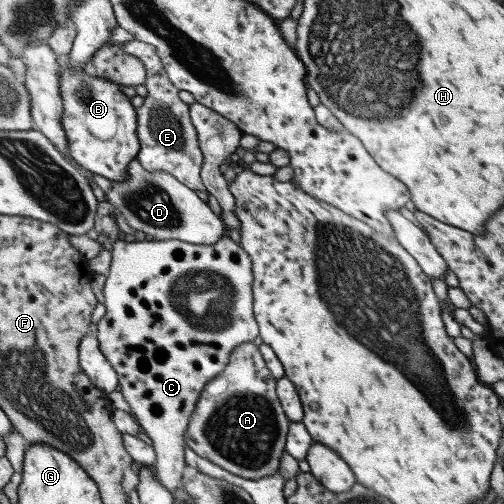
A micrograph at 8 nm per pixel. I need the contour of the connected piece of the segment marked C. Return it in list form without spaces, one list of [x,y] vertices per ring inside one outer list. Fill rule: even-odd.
[[[225,234],[220,239],[217,239],[213,244],[189,244],[177,239],[167,239],[161,241],[142,241],[142,242],[124,242],[115,240],[115,242],[108,246],[111,260],[109,265],[109,272],[103,285],[103,304],[104,314],[101,318],[94,319],[95,326],[97,328],[96,339],[98,342],[99,350],[101,354],[105,356],[107,362],[113,367],[113,370],[117,373],[119,392],[121,396],[125,399],[125,402],[129,405],[130,413],[137,421],[140,426],[140,430],[145,432],[147,436],[151,439],[151,447],[155,452],[155,462],[151,469],[153,470],[154,477],[161,483],[163,488],[168,491],[175,490],[180,486],[182,480],[183,469],[187,466],[185,460],[183,459],[183,446],[185,446],[183,433],[185,433],[185,428],[189,424],[189,419],[191,412],[193,412],[193,407],[199,398],[200,392],[209,380],[215,378],[222,370],[223,367],[228,363],[228,358],[230,352],[241,343],[246,343],[255,336],[258,335],[258,326],[255,322],[253,311],[252,311],[252,272],[251,272],[251,259],[249,255],[240,247],[239,244],[233,242],[227,234]],[[177,280],[177,306],[187,306],[189,298],[195,296],[195,300],[200,304],[196,304],[193,310],[202,311],[207,310],[207,332],[201,332],[193,326],[189,326],[185,322],[185,318],[173,310],[173,306],[169,304],[169,298],[171,296],[171,286],[173,282]],[[211,300],[217,300],[217,306],[207,306],[207,302]]]

